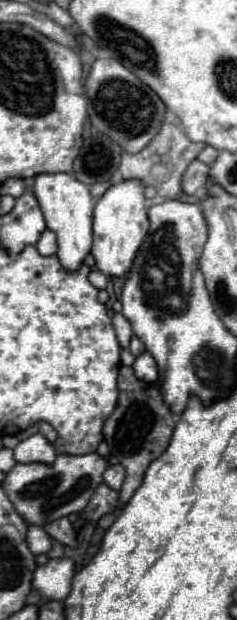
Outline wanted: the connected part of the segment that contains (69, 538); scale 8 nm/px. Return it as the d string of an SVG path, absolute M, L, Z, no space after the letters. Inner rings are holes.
M58 518L54 522L48 522L44 526L44 530L64 546L76 546L78 544L76 542L76 532L72 530L72 522L68 518Z

